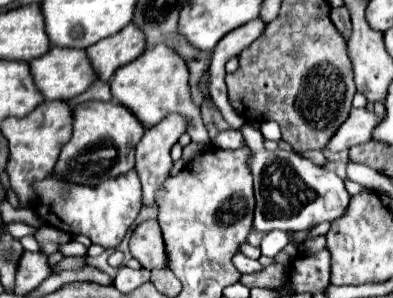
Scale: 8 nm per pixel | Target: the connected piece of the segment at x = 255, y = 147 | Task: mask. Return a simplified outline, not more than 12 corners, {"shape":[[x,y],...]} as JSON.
{"shape":[[242,126],[254,228],[306,232],[350,202],[344,182]]}

